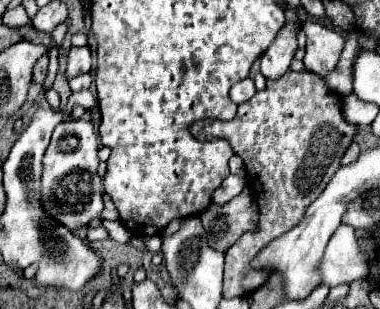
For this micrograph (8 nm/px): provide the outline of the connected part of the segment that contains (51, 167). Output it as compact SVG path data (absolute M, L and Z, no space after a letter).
M68 120L60 122L54 128L52 142L44 156L44 172L42 172L44 210L60 224L72 228L72 232L80 226L86 226L92 218L100 218L104 208L102 178L98 176L98 164L100 164L98 150L100 150L100 136L96 134L92 122Z

